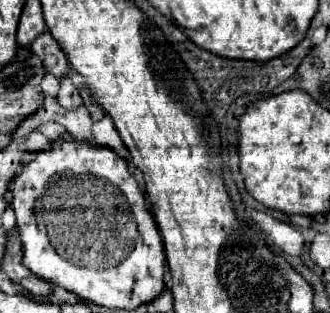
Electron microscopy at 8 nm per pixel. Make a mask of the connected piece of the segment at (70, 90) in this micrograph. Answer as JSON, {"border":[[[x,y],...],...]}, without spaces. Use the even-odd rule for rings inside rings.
{"border":[[[67,75],[59,81],[57,101],[59,101],[59,105],[65,107],[65,109],[75,109],[75,107],[81,107],[81,105],[83,105],[81,95],[79,95],[79,89],[75,89],[73,81],[71,81]]]}

